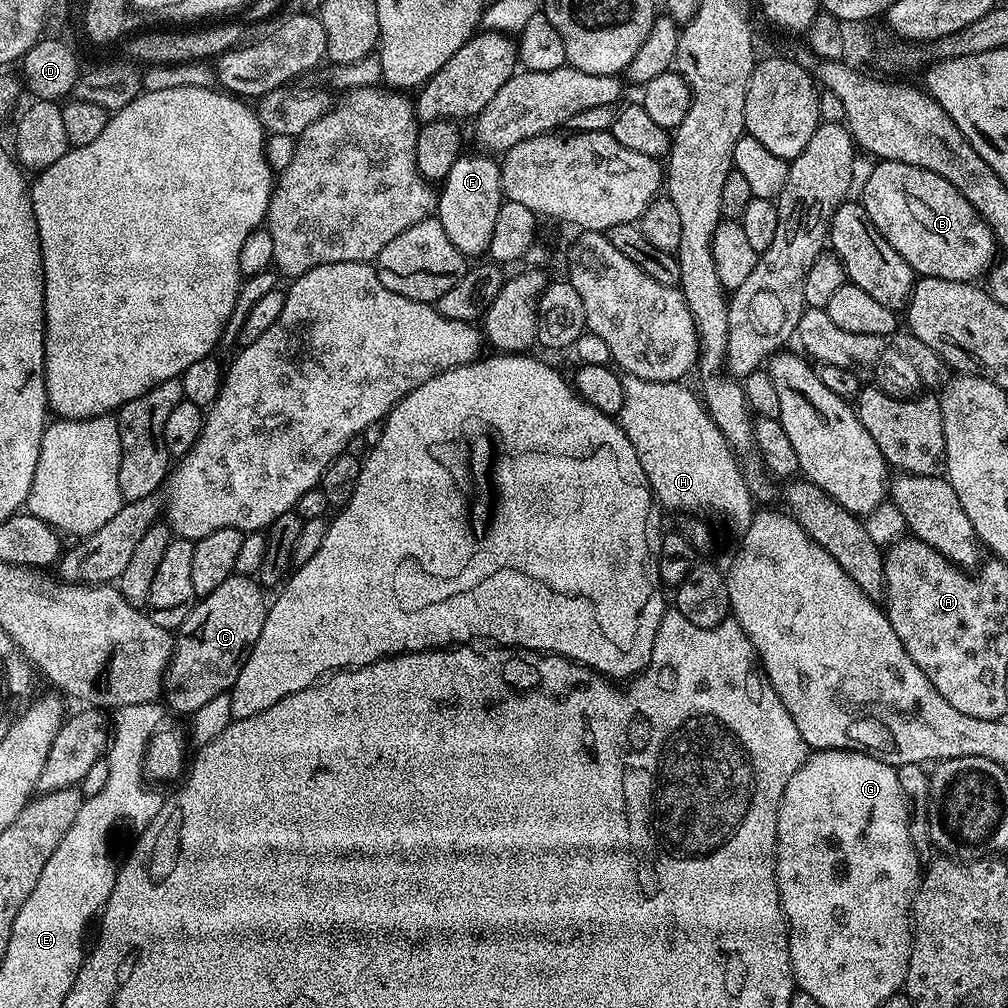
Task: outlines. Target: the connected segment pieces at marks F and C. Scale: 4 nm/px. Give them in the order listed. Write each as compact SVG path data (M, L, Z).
M460 155L450 166L450 174L442 182L444 189L438 192L438 219L450 242L458 246L465 258L483 257L494 235L494 221L505 199L504 188L500 185L500 166L488 156Z
M233 574L226 578L226 582L222 582L222 586L218 586L218 590L210 590L210 594L197 599L190 614L186 614L186 618L174 632L172 657L164 672L162 685L162 700L169 709L172 707L176 712L191 714L206 706L210 698L218 698L218 694L223 692L231 693L254 642L258 642L258 634L262 634L262 622L266 622L268 604L264 600L263 591L265 589L253 577Z

